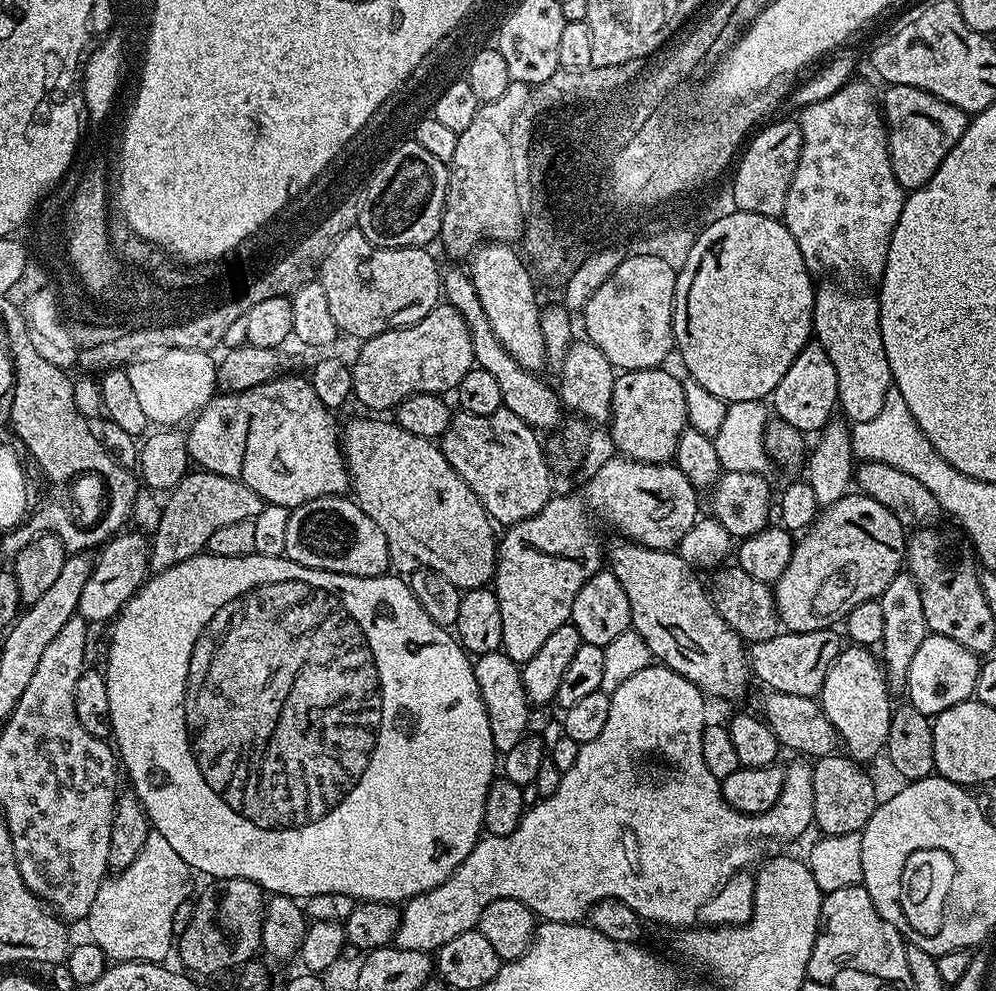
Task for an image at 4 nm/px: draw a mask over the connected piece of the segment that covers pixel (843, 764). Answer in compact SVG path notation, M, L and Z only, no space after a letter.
M844 754L819 757L812 764L814 782L814 824L823 835L834 836L863 832L878 803L876 784L857 761Z

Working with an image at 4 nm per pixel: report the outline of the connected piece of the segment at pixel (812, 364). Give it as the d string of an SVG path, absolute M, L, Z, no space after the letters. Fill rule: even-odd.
M808 343L798 358L790 362L790 370L782 374L782 382L778 382L772 391L770 408L779 419L785 420L803 434L819 433L828 423L838 408L838 374L834 374L834 366L830 358L826 358L826 350L822 350L820 344Z

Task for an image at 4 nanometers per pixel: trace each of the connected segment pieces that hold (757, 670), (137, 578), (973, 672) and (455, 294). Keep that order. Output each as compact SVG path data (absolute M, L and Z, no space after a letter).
M835 627L809 632L781 630L774 638L752 644L748 648L748 667L751 675L765 684L765 689L782 694L819 697L834 658L838 658L842 641Z
M121 531L113 535L111 539L103 545L101 554L91 565L86 582L82 586L82 594L76 603L76 611L79 619L87 620L89 625L96 626L103 620L107 622L115 621L120 615L124 604L139 590L149 575L148 555L150 544L136 532Z
M930 634L922 646L918 646L908 667L907 703L924 716L934 718L942 710L958 706L958 702L973 699L974 682L978 678L979 669L977 653L966 650L966 646L958 646L954 638Z
M452 268L443 273L442 276L442 296L447 303L462 314L471 332L472 354L475 363L479 367L490 370L494 374L499 388L502 390L502 402L504 407L509 408L522 422L539 430L541 433L548 432L551 428L556 428L560 424L560 412L562 405L559 391L552 388L543 380L543 375L531 372L523 368L511 354L506 350L506 346L498 340L498 334L494 332L490 324L490 318L486 316L486 310L482 308L482 302L478 296L478 290L474 290L474 282L467 271L460 268Z

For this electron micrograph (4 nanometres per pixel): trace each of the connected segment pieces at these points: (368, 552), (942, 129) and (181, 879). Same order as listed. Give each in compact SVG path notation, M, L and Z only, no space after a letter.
M344 494L314 498L289 511L284 556L307 568L347 576L383 576L389 571L386 534Z
M890 84L883 90L882 115L888 132L890 166L894 170L894 178L898 178L905 190L921 188L932 177L934 170L942 166L942 158L954 150L958 138L962 138L968 128L969 113L914 86Z
M149 831L142 850L138 850L138 858L101 884L86 917L91 943L99 946L112 962L159 964L167 961L168 951L174 948L174 910L189 903L193 895L192 876L193 869L178 858L174 846L170 846L162 834Z

